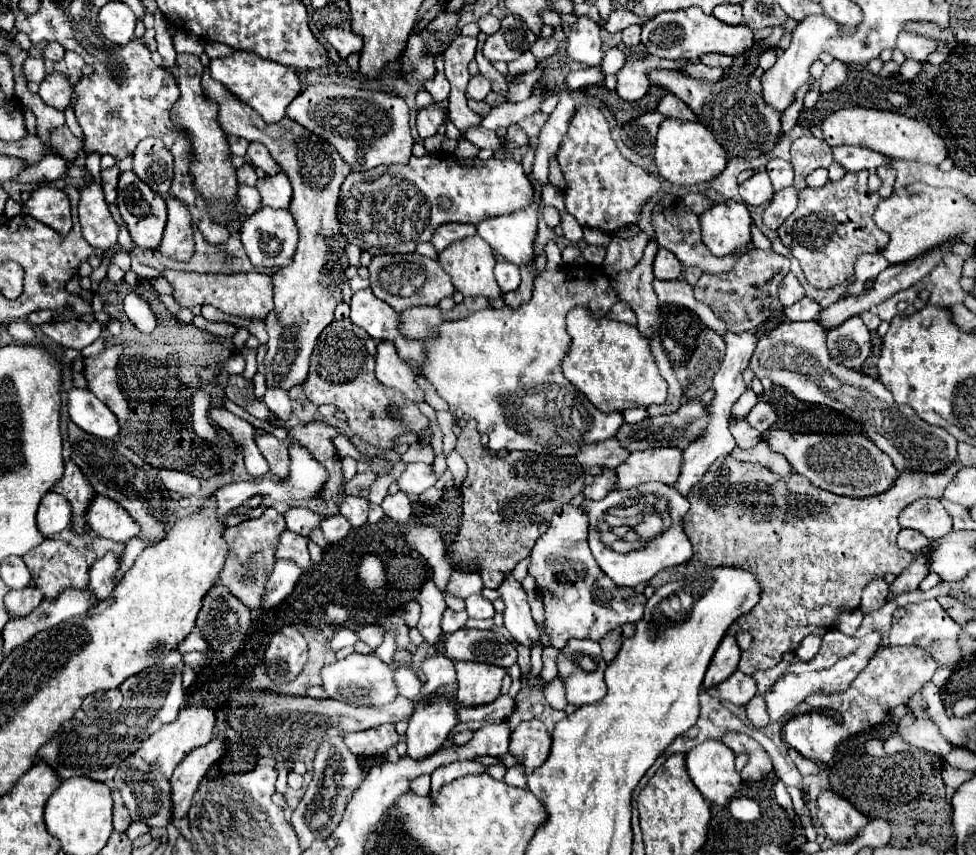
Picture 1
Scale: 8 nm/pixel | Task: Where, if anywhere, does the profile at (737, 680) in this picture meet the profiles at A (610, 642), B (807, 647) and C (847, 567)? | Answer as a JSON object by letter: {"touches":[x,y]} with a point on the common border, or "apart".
{"A":"apart","B":"apart","C":{"touches":[744,672]}}

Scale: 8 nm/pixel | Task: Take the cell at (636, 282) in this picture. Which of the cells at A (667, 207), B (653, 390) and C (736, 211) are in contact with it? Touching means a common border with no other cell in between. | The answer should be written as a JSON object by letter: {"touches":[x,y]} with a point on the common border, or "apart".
{"A":{"touches":[656,241]},"B":{"touches":[641,333]},"C":"apart"}

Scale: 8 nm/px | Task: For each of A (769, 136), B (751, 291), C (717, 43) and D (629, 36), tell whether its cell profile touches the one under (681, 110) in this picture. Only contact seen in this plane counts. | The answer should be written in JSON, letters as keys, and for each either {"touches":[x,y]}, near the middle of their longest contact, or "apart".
{"A":{"touches":[684,103]},"B":"apart","C":"apart","D":"apart"}

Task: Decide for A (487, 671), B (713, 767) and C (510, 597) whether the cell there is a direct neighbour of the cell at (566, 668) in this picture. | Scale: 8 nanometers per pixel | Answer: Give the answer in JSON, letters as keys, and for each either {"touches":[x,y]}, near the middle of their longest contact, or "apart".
{"A":"apart","B":"apart","C":"apart"}

